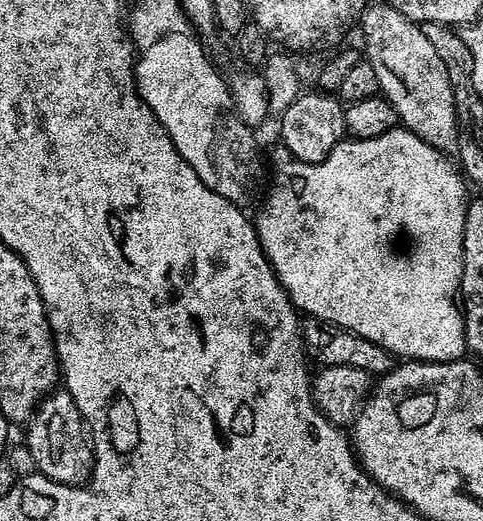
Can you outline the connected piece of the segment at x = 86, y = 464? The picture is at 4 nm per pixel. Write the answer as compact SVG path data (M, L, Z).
M54 390L41 401L33 410L33 416L29 419L27 427L24 429L24 444L31 450L33 467L40 475L48 480L54 480L60 484L71 484L81 486L93 475L93 445L87 435L87 425L81 418L81 412L77 409L75 398L64 390Z

